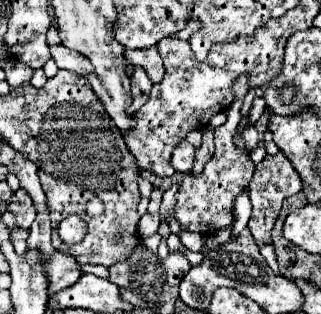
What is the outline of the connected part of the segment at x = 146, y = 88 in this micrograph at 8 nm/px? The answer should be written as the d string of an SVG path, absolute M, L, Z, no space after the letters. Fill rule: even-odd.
M138 65L134 67L132 73L132 107L128 109L128 113L136 113L150 97L150 89L152 89L152 81L148 79L148 75L144 73L144 69L140 69Z

